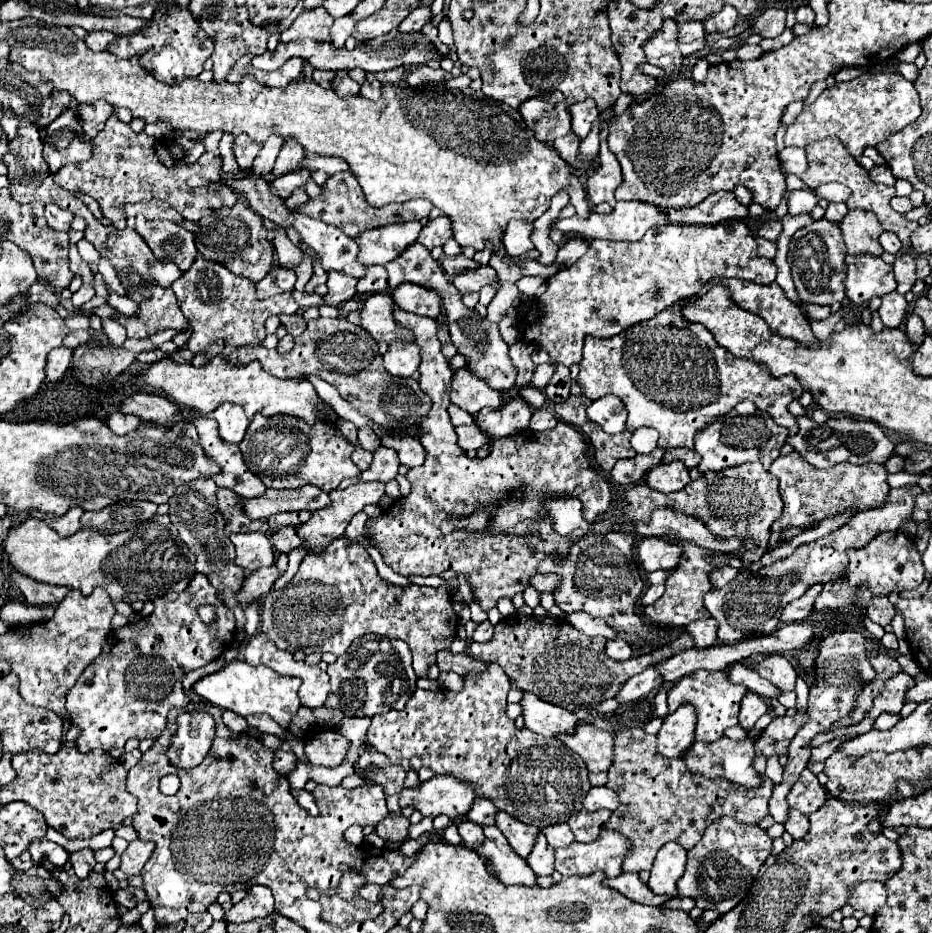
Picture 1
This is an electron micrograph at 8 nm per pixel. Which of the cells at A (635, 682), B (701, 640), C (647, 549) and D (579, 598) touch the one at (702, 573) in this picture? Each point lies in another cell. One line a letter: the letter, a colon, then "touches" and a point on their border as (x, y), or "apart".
A: apart
B: touches (698, 620)
C: touches (680, 559)
D: touches (652, 622)

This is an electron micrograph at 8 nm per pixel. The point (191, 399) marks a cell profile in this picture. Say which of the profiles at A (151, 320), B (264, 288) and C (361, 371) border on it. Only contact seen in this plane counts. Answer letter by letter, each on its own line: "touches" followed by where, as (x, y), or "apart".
A: apart
B: apart
C: touches (270, 372)

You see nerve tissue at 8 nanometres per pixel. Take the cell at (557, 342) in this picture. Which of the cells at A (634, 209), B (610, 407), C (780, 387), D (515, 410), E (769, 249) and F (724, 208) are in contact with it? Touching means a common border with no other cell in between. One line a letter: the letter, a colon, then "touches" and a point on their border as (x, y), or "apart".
A: touches (629, 241)
B: apart
C: touches (622, 331)
D: apart
E: touches (758, 254)
F: touches (706, 224)

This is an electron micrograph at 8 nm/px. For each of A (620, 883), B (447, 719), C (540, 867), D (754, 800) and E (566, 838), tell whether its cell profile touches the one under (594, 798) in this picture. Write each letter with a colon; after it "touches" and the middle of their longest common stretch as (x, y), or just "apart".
A: apart
B: touches (585, 796)
C: apart
D: touches (616, 794)
E: apart

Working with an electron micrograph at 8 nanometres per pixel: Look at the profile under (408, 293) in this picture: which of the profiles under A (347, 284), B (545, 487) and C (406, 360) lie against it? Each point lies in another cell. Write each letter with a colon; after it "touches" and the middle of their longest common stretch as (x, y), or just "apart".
A: apart
B: touches (417, 314)
C: apart

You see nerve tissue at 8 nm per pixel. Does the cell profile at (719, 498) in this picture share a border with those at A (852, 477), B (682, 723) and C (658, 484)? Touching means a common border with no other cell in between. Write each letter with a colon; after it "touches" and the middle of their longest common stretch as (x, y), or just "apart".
A: touches (782, 505)
B: apart
C: touches (664, 492)

